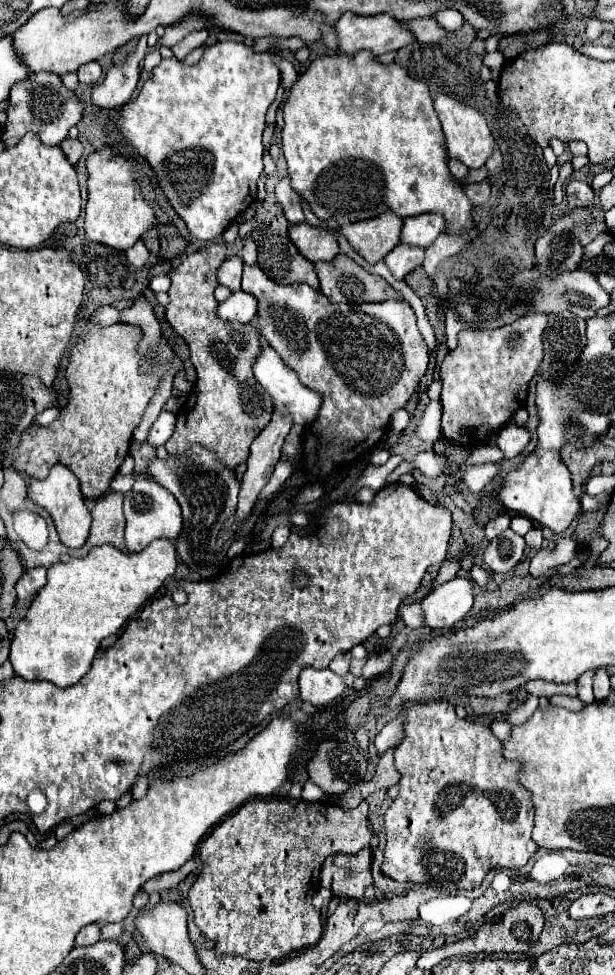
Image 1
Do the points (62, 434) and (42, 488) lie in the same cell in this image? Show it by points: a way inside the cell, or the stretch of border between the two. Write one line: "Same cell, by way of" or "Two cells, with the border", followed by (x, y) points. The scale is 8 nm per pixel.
Two cells, with the border (30, 478), (45, 479), (52, 467), (65, 465), (78, 478), (86, 500)

